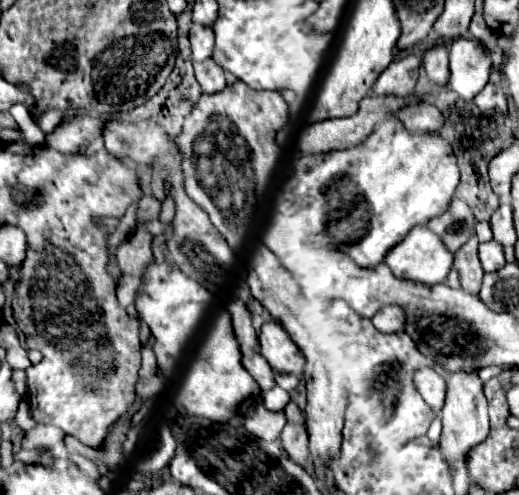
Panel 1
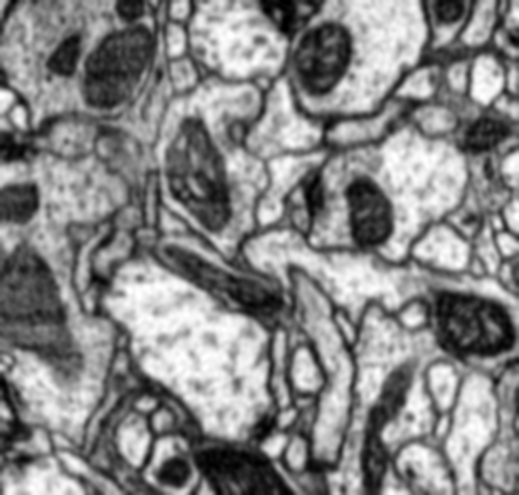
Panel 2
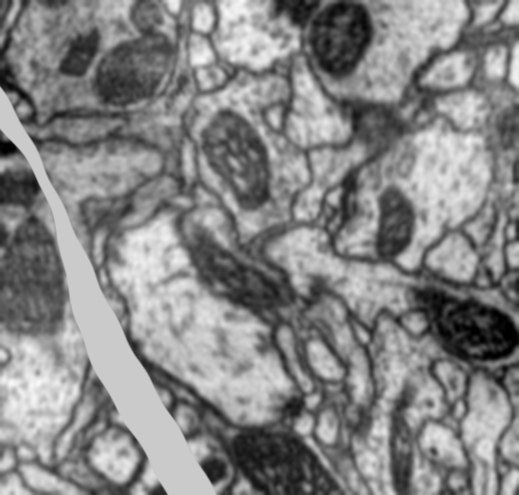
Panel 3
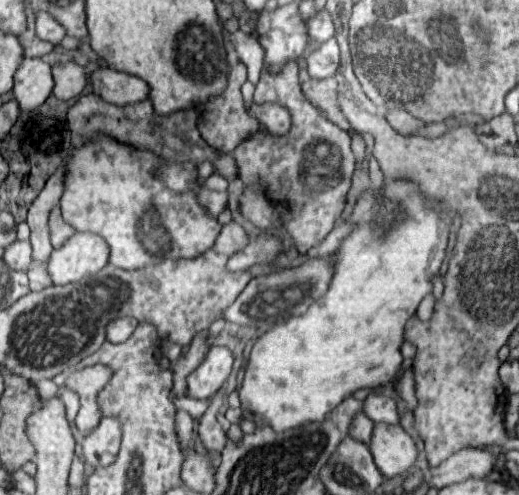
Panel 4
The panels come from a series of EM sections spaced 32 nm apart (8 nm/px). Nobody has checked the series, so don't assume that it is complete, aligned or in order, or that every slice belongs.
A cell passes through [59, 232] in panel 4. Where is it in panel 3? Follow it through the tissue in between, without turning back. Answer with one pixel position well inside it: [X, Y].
[480, 228]

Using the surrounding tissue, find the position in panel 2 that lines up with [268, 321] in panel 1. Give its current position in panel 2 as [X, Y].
[302, 343]

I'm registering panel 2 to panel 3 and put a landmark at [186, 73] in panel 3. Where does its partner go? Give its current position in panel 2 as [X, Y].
[162, 68]

